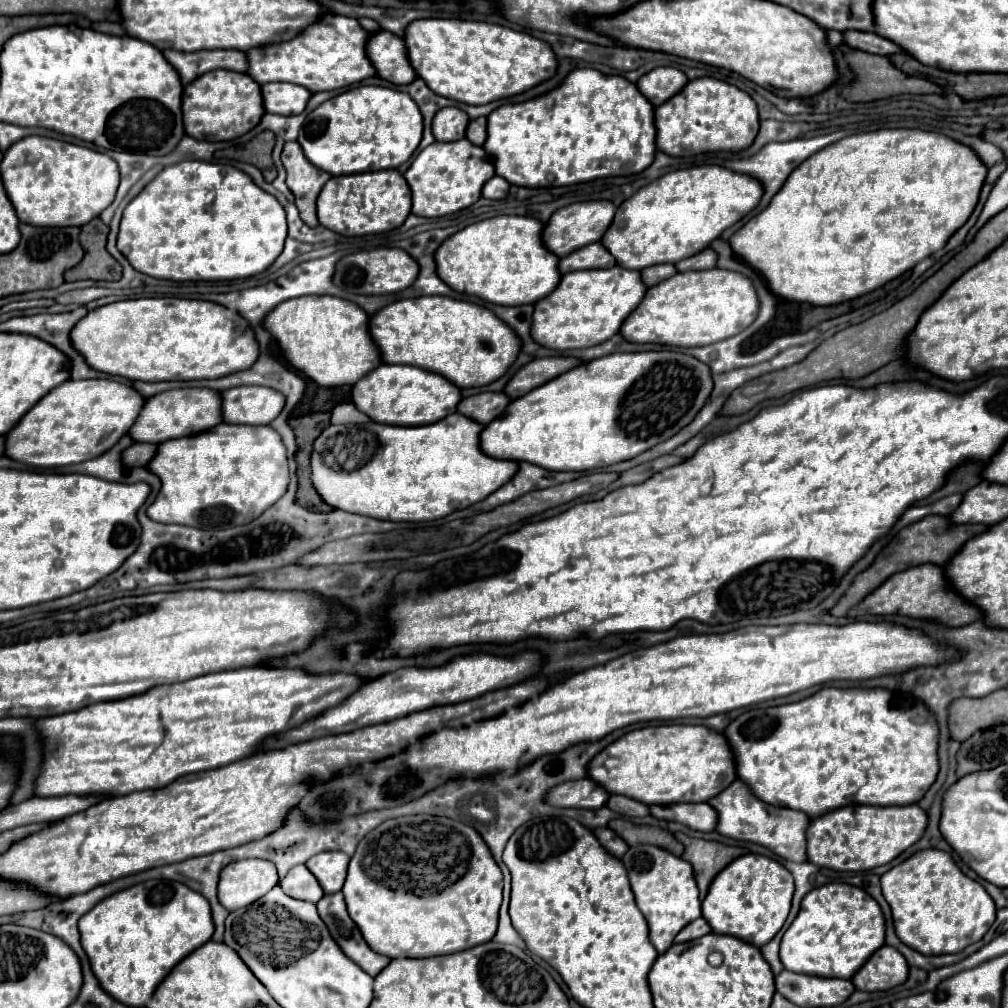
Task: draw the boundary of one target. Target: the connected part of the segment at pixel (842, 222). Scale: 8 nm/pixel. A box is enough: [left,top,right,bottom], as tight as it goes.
[729,128,985,306]

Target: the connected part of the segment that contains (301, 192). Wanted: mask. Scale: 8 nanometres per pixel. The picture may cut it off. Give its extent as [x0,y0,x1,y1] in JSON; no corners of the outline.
[281,142,331,228]

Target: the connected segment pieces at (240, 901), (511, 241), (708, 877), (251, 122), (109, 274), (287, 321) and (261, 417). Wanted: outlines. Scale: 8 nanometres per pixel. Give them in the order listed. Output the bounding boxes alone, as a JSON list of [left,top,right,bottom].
[[217,860,277,910],[435,216,561,306],[677,832,745,898],[183,70,265,142],[65,218,121,282],[263,296,381,386],[219,386,285,424]]

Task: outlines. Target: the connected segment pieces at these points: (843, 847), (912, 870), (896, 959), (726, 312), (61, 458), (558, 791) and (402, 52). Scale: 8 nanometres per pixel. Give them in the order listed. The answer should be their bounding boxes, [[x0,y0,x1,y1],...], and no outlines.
[[807,804,927,872],[881,850,995,956],[851,946,907,992],[619,268,759,346],[5,380,145,468],[547,778,609,808],[367,32,417,84]]

